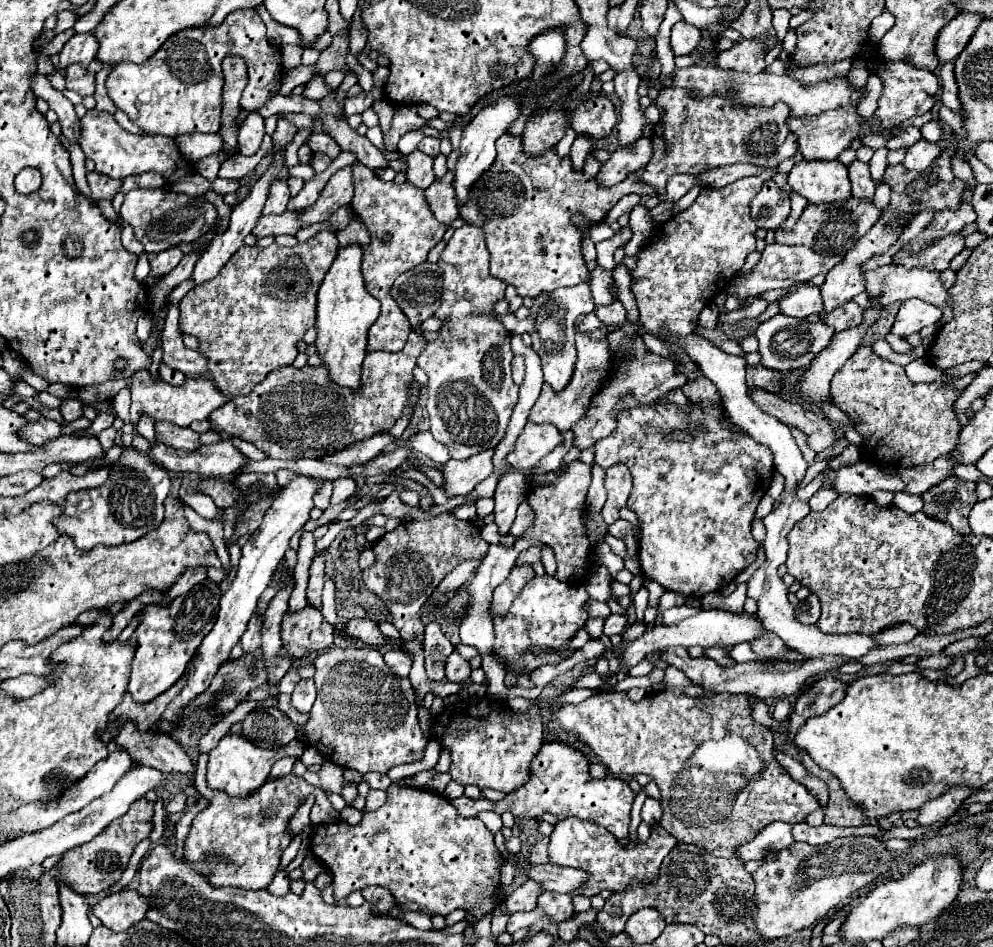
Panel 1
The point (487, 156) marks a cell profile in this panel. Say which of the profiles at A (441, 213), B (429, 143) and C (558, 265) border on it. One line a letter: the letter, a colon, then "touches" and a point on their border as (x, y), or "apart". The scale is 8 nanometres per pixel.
A: touches (453, 191)
B: apart
C: touches (484, 171)

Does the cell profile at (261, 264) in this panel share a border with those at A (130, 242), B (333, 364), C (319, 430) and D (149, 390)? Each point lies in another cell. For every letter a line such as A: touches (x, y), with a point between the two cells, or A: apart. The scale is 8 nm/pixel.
A: apart
B: touches (320, 285)
C: touches (259, 382)
D: touches (218, 387)

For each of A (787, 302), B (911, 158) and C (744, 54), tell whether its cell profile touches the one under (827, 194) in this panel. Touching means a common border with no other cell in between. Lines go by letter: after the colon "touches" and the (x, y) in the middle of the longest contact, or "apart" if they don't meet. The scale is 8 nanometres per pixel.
A: apart
B: apart
C: apart

